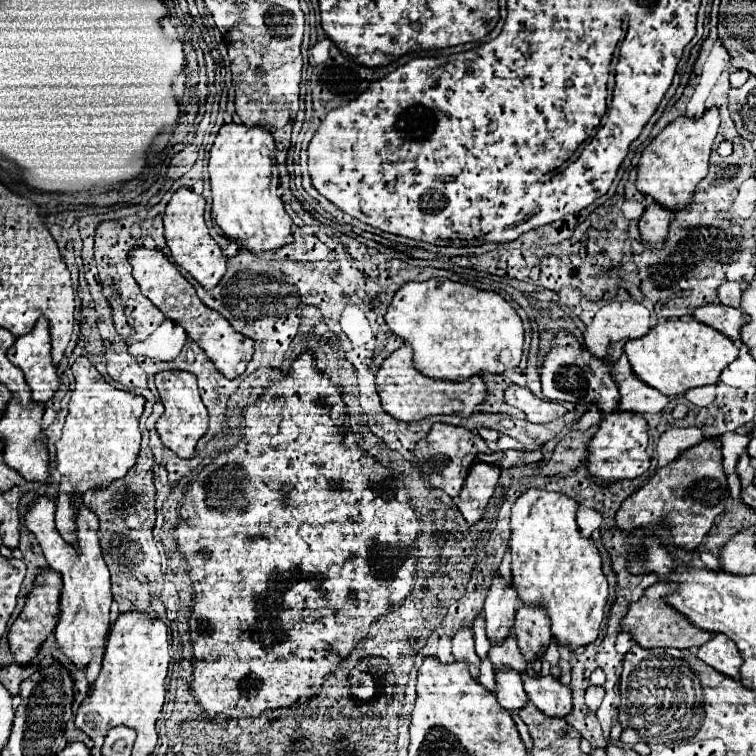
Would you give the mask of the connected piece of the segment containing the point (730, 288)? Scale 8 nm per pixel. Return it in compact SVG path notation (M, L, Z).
M723 282L717 288L717 294L719 294L721 304L739 308L739 300L741 300L741 284L739 282Z

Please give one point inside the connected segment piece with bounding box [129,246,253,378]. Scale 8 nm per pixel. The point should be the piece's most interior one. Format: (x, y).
(160, 281)

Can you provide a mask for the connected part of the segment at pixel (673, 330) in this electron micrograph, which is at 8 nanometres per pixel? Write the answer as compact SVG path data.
M667 320L657 324L643 338L627 340L625 344L625 354L635 374L665 396L681 396L693 386L715 384L721 370L735 360L737 352L739 348L733 340L697 320Z

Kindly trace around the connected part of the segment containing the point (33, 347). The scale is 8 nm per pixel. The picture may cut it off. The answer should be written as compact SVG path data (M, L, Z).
M39 318L29 334L19 336L9 348L7 358L23 370L35 402L47 402L61 388L57 366L51 360L51 336L47 320Z

